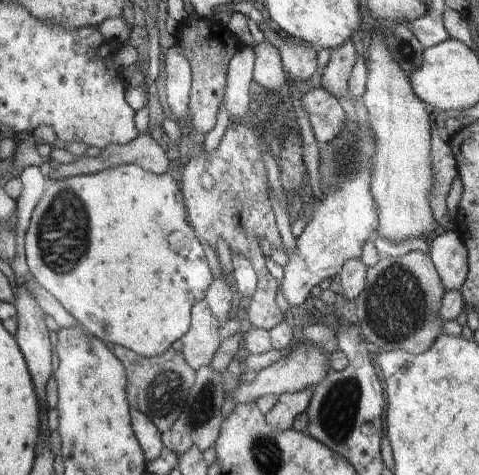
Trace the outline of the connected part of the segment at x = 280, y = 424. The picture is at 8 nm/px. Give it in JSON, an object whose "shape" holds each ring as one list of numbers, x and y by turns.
{"shape":[[307,386,299,392,285,392,278,397,278,404,265,415,265,420,277,430,292,428,295,416,305,412,311,401,314,388]]}

